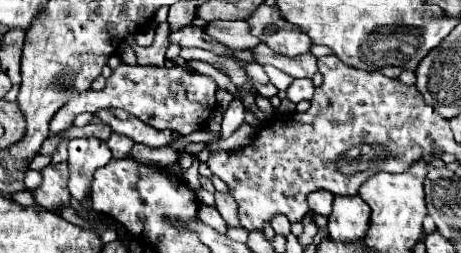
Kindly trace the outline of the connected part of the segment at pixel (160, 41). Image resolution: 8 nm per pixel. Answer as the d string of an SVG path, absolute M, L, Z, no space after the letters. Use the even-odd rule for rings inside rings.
M162 23L156 27L156 37L154 43L150 47L141 47L136 44L134 35L128 35L125 42L132 47L136 57L138 57L138 65L154 65L154 67L164 67L164 53L168 49L168 23Z

